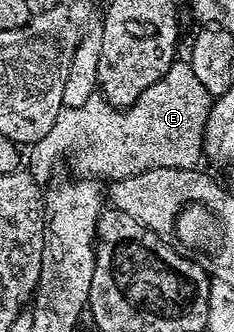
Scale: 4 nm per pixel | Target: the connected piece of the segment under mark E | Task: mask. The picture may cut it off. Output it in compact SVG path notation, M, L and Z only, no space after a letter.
M176 60L175 64L169 67L169 71L165 71L165 75L161 79L157 79L157 83L153 83L153 87L149 87L143 92L132 105L126 106L126 109L122 109L109 104L106 97L99 92L91 94L89 99L77 109L68 109L66 107L59 110L57 117L53 121L52 130L45 138L39 140L37 144L30 146L29 153L29 166L27 166L28 172L32 176L39 177L41 173L49 173L53 169L53 165L61 160L63 157L70 157L75 161L76 165L87 171L88 176L98 177L108 180L119 180L121 178L129 178L133 175L141 175L141 171L149 171L150 169L156 169L157 167L177 167L178 169L194 169L204 160L205 154L203 152L203 128L207 122L207 116L211 110L212 97L209 95L209 91L205 91L205 83L201 83L201 79L197 79L197 75L193 75L193 67L186 60Z

